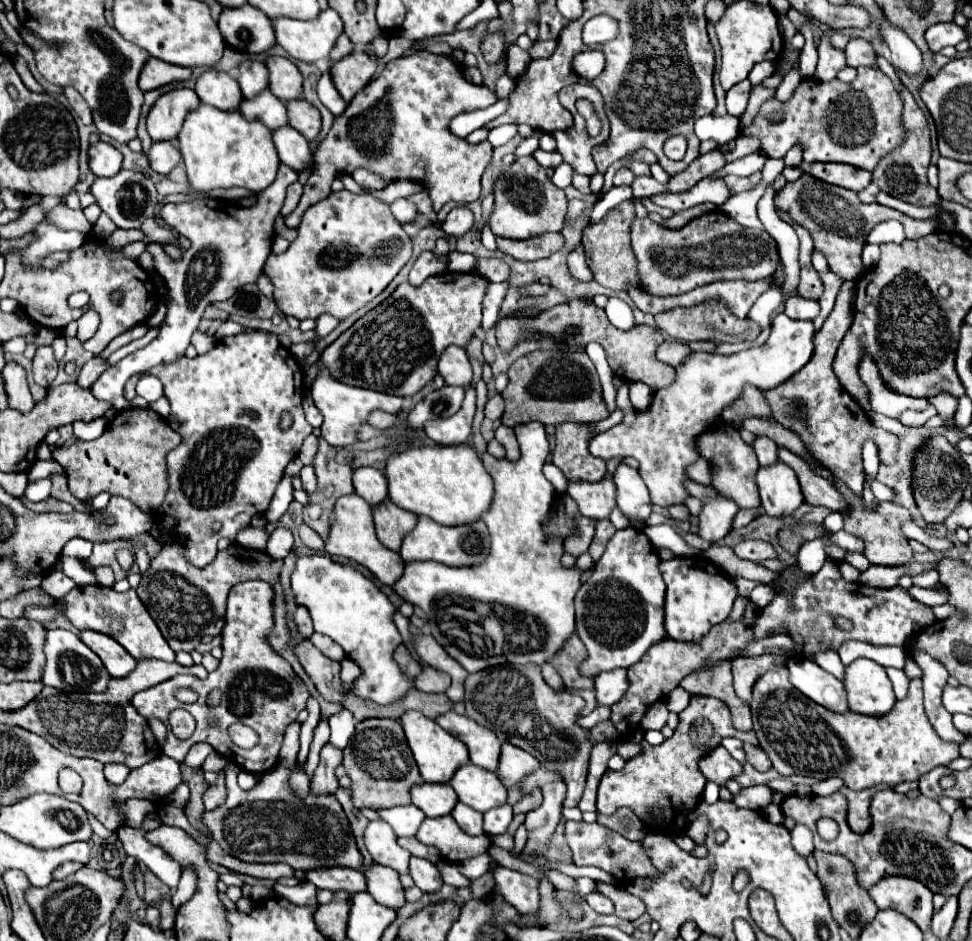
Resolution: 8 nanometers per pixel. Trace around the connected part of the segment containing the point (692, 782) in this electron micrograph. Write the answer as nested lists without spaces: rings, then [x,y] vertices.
[[[692,696],[686,710],[678,714],[680,722],[674,730],[674,736],[662,742],[660,746],[650,746],[644,740],[642,730],[634,730],[628,740],[638,742],[642,752],[630,758],[622,770],[606,770],[598,786],[596,810],[602,814],[612,814],[620,806],[628,806],[642,818],[648,830],[652,832],[686,832],[686,818],[690,810],[700,802],[706,778],[702,776],[698,762],[720,746],[722,738],[734,736],[744,742],[758,744],[756,733],[751,730],[742,732],[732,726],[728,706],[718,698]]]

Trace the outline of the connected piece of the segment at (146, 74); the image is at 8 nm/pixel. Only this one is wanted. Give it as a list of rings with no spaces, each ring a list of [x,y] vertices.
[[[150,58],[150,62],[146,62],[142,76],[140,76],[140,90],[150,92],[150,90],[166,86],[170,82],[188,80],[190,76],[192,76],[190,68],[182,68],[182,66],[174,66],[164,60],[158,60],[158,58]]]

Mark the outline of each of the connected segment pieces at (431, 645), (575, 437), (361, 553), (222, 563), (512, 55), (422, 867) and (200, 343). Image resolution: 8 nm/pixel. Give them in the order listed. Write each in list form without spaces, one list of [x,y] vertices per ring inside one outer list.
[[[430,634],[418,638],[414,642],[414,650],[420,656],[420,660],[426,662],[428,666],[450,674],[452,686],[446,690],[446,694],[452,702],[464,702],[464,682],[468,678],[468,672],[462,666],[458,666],[458,662],[450,658],[446,650]]]
[[[558,424],[556,448],[558,468],[574,482],[598,482],[606,474],[606,462],[590,456],[586,442],[594,434],[586,424]]]
[[[348,494],[338,498],[336,506],[334,506],[338,524],[332,526],[330,530],[330,538],[326,540],[326,552],[334,554],[334,556],[346,556],[356,560],[358,564],[366,566],[382,584],[386,586],[394,586],[394,582],[400,580],[406,562],[402,562],[400,554],[394,550],[386,550],[386,546],[382,546],[376,538],[376,530],[374,530],[374,520],[372,520],[372,508],[368,502],[364,502],[362,496],[358,494]]]
[[[164,544],[160,554],[154,558],[150,568],[142,574],[138,596],[146,604],[150,616],[158,624],[162,636],[166,638],[168,646],[174,652],[192,652],[198,648],[204,636],[216,636],[222,632],[224,626],[224,612],[226,612],[226,598],[234,584],[246,580],[266,580],[276,590],[274,600],[274,630],[270,634],[270,644],[274,650],[282,650],[290,644],[290,628],[286,620],[286,600],[284,590],[280,584],[282,560],[272,560],[266,552],[250,550],[244,546],[228,546],[220,550],[210,562],[210,566],[196,568],[186,562],[184,548],[180,544]]]
[[[510,43],[506,60],[508,60],[506,74],[516,80],[516,78],[520,78],[526,72],[526,68],[528,68],[528,64],[530,64],[532,58],[530,58],[530,54],[526,50],[522,50],[522,48],[516,46],[516,43]]]
[[[410,858],[410,876],[414,880],[414,884],[426,892],[426,894],[434,894],[442,888],[442,876],[436,868],[436,864],[432,864],[430,860],[424,858]]]
[[[196,332],[192,336],[192,344],[194,344],[198,354],[206,354],[206,352],[210,352],[216,346],[216,338],[212,338],[208,334],[202,334],[202,332]]]

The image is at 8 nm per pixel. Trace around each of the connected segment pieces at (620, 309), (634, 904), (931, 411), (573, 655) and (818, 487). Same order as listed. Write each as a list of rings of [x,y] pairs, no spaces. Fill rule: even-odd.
[[[618,296],[610,298],[604,310],[606,310],[606,314],[608,314],[608,320],[610,320],[616,328],[620,328],[620,330],[630,330],[630,328],[636,324],[632,308],[628,306],[626,300],[622,300],[622,298],[618,298]]]
[[[600,882],[598,892],[602,892],[602,894],[606,894],[606,896],[612,898],[612,902],[616,906],[616,916],[620,916],[624,920],[632,922],[632,920],[636,920],[638,916],[642,916],[646,912],[646,906],[644,906],[644,902],[640,898],[632,896],[630,892],[620,892],[612,884]]]
[[[930,405],[924,412],[914,412],[912,410],[907,410],[900,417],[900,422],[907,426],[918,426],[924,424],[931,417],[936,415],[936,409],[934,408],[934,406]]]
[[[574,634],[566,642],[564,650],[558,652],[550,664],[558,670],[568,690],[594,690],[594,676],[582,676],[580,664],[588,658],[586,646],[582,646],[582,640]]]
[[[778,448],[778,456],[784,464],[788,464],[798,480],[800,480],[800,486],[802,486],[802,494],[804,494],[804,500],[808,504],[814,504],[814,506],[826,506],[834,512],[840,512],[844,508],[844,502],[842,502],[842,496],[838,494],[838,490],[824,478],[820,478],[818,474],[812,472],[812,468],[796,454],[792,454],[790,450],[786,448]]]

